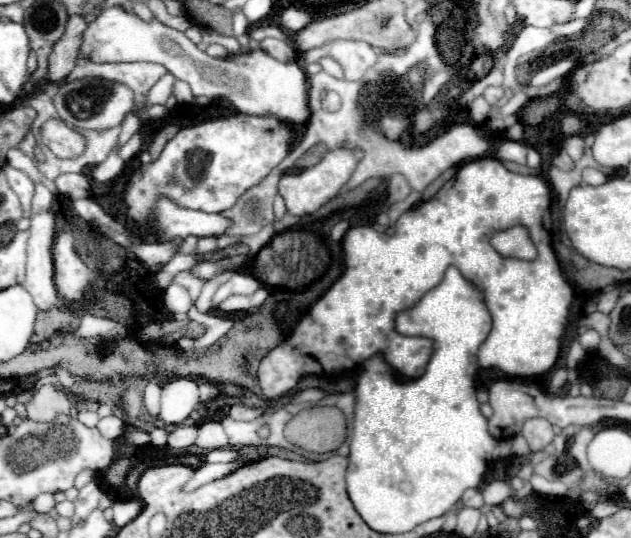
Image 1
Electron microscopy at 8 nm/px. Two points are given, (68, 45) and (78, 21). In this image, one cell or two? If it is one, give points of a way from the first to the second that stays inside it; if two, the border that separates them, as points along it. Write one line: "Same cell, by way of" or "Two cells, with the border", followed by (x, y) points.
Same cell, by way of (70, 33)

